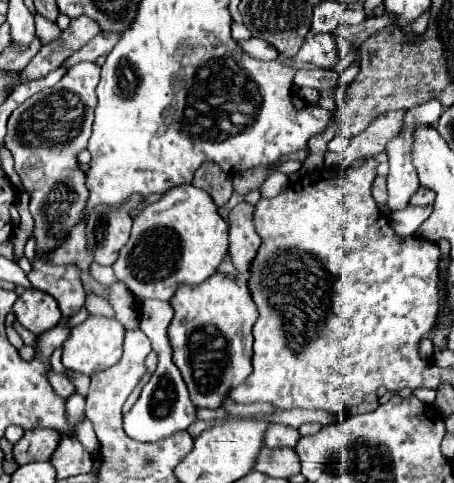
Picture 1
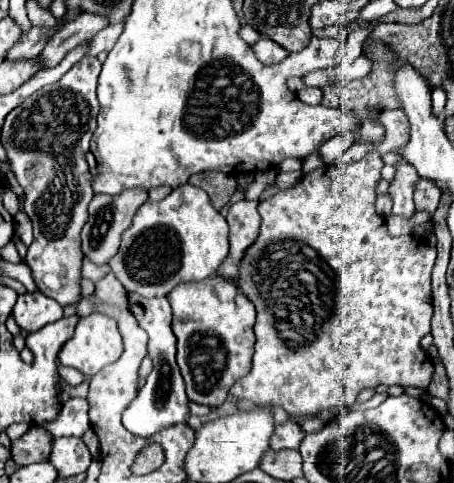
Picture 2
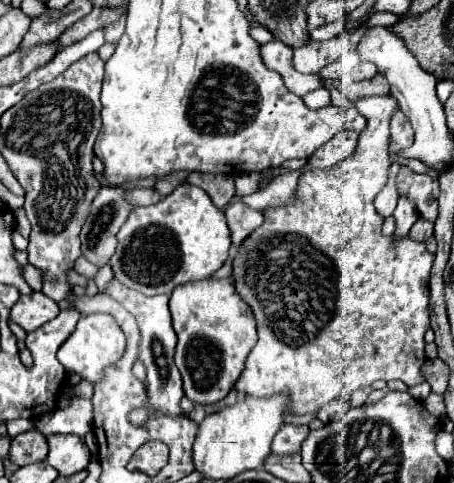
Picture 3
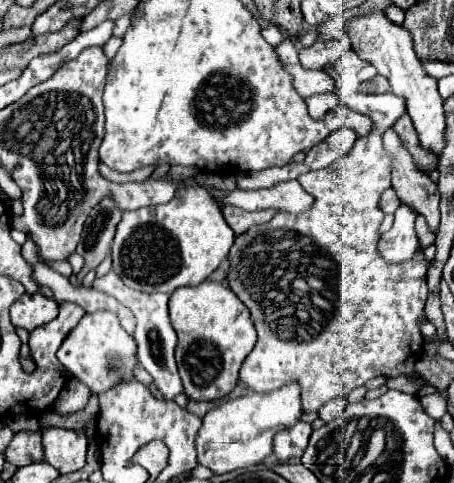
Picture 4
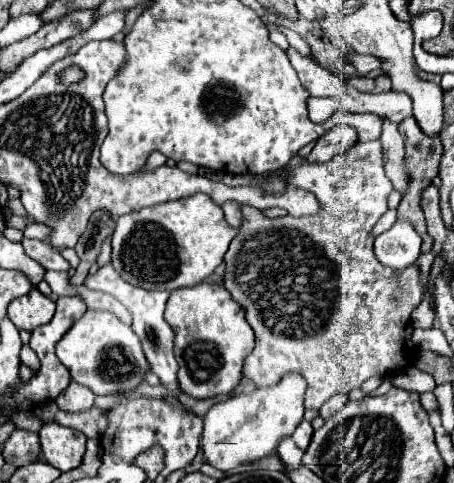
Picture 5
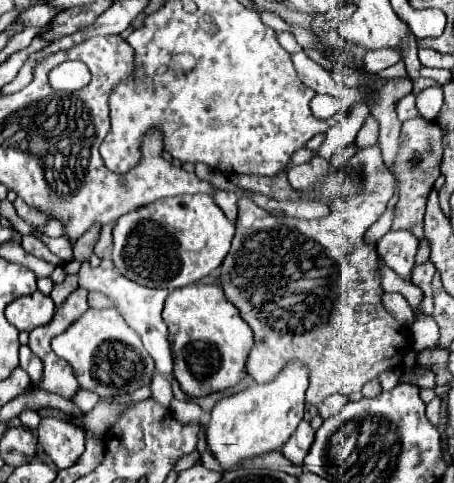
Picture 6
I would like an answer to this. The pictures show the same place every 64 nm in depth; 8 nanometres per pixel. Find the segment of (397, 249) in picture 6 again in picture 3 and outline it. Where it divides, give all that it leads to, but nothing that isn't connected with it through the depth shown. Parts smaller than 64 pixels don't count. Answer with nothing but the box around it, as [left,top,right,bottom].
[392,198,420,242]

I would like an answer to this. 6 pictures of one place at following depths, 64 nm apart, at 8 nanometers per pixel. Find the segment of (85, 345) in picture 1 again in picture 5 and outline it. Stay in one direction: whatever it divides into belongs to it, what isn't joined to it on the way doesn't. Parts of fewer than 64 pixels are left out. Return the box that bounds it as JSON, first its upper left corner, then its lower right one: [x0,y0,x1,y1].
[56,310,148,396]

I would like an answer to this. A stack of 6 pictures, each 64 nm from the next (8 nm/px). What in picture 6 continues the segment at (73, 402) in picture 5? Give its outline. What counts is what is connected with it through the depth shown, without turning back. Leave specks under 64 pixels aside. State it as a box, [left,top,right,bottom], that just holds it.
[74,390,98,412]

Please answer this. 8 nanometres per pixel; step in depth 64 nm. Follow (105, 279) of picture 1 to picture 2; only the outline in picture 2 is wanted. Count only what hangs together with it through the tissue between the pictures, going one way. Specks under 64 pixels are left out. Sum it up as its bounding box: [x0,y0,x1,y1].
[82,258,110,282]

